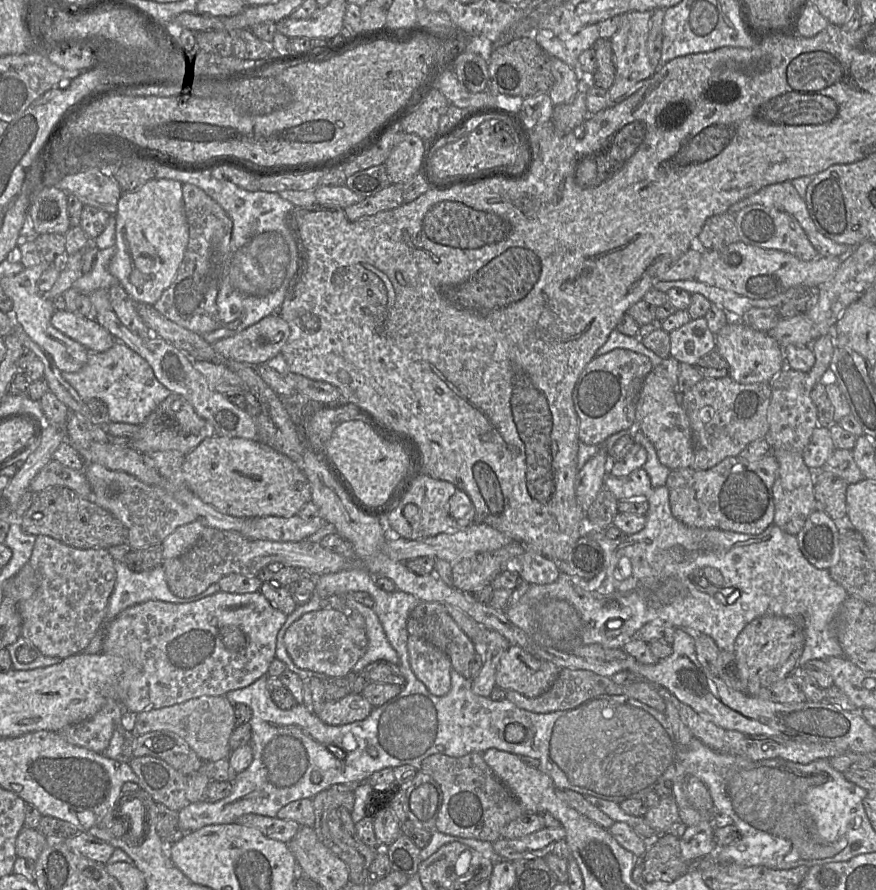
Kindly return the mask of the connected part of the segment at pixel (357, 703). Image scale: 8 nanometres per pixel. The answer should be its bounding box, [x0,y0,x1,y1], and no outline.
[317,693,373,726]

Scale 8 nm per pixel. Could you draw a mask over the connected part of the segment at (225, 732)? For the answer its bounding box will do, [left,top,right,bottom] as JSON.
[134,696,237,762]

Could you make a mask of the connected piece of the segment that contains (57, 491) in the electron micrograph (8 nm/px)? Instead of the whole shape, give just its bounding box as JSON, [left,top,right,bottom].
[18,486,128,549]

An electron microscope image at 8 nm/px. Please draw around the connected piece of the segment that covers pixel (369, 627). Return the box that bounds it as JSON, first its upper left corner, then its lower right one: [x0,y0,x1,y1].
[345,595,399,673]

